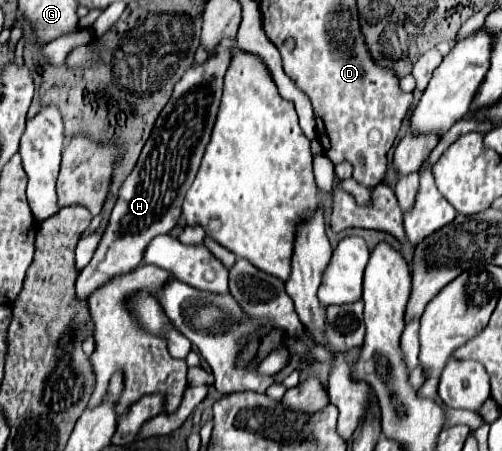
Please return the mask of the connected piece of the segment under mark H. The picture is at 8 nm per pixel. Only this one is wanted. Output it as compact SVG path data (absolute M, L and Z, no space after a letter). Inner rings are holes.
M222 41L216 55L198 67L190 67L174 85L172 97L158 115L150 139L146 141L134 169L120 187L118 201L112 209L106 231L94 251L92 261L76 279L76 299L86 301L96 289L122 277L142 263L142 253L156 235L170 233L182 215L182 201L190 189L200 159L210 141L216 119L222 79L228 69L228 59L234 41Z

